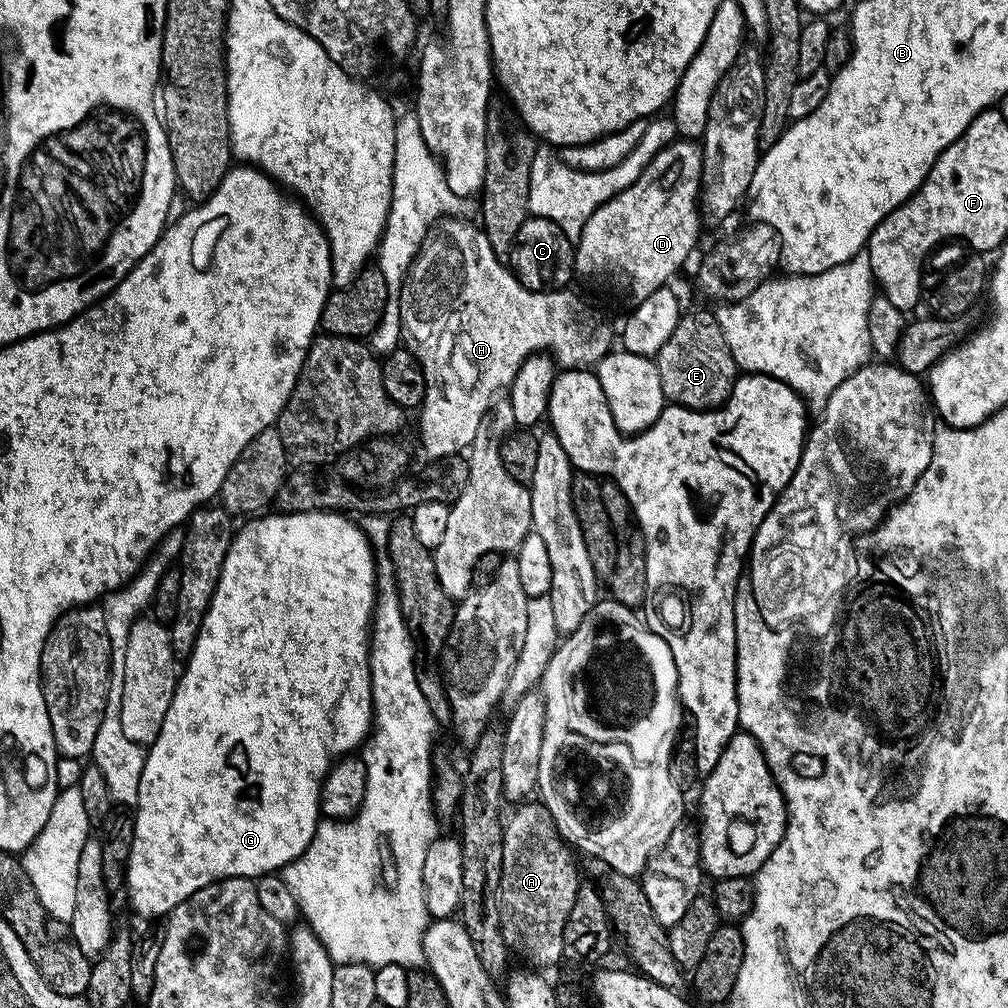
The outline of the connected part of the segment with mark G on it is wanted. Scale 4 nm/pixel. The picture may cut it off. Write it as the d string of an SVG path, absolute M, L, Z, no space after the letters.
M280 512L276 516L260 514L255 518L249 519L244 529L237 531L232 537L232 545L222 562L218 573L218 580L222 587L216 591L216 605L214 611L208 612L209 621L206 629L202 630L200 640L194 646L194 650L186 657L185 666L179 673L174 698L170 702L170 710L166 710L166 719L162 722L162 730L158 730L158 738L147 749L144 765L142 766L142 782L138 786L138 802L134 806L134 842L130 850L128 859L128 871L126 873L126 893L128 900L132 903L132 908L140 916L160 916L167 917L169 912L186 898L190 898L198 890L202 890L207 884L213 884L216 880L225 880L228 876L246 876L249 878L259 878L268 873L279 873L294 858L298 858L310 846L314 838L314 830L320 823L320 782L326 778L326 774L331 770L332 765L342 756L355 753L367 741L368 733L372 731L372 683L370 682L370 633L372 631L372 613L376 611L376 553L372 550L372 544L368 540L363 527L356 524L355 519L339 512Z

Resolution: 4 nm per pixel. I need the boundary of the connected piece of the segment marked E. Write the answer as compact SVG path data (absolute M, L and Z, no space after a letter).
M715 311L688 312L680 317L674 334L666 338L662 350L655 356L658 378L662 378L662 394L665 401L680 404L684 408L711 410L719 408L732 392L738 375L730 346L722 338L722 326L718 326Z

